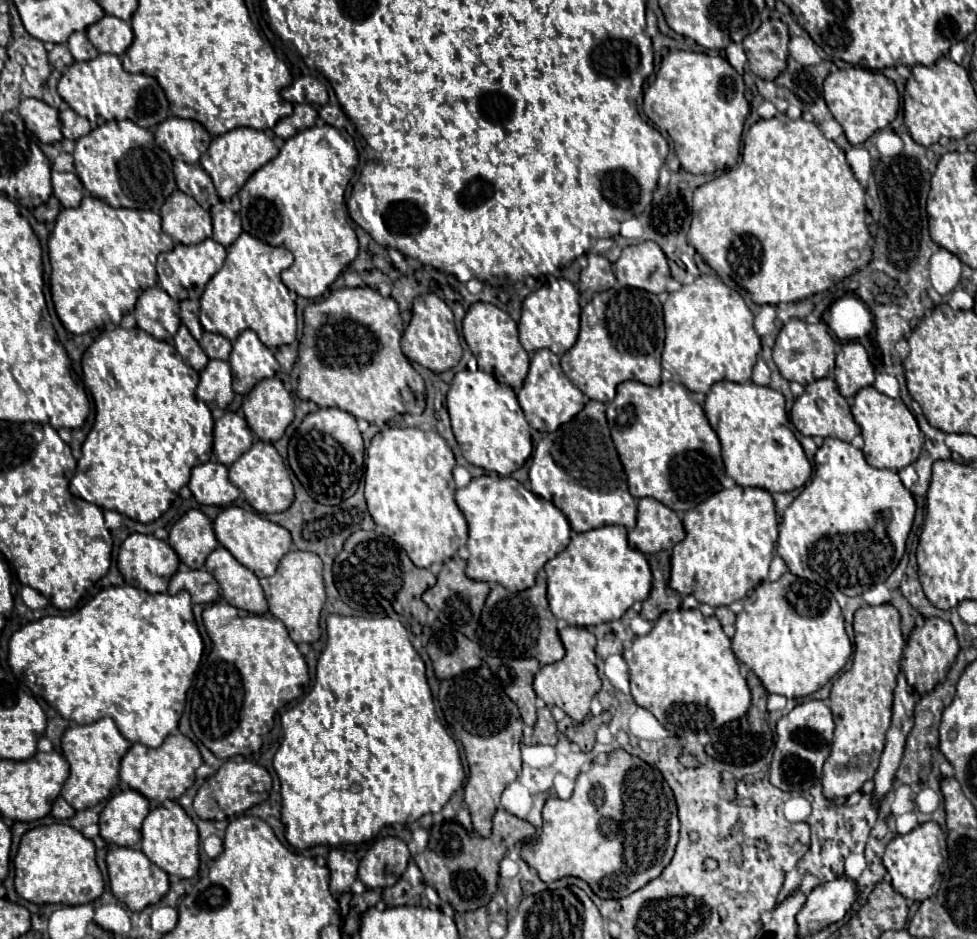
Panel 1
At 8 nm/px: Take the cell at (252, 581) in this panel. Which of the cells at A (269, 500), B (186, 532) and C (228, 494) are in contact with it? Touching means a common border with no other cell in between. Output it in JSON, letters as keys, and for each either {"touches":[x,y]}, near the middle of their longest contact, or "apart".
{"A":"apart","B":{"touches":[209,554]},"C":"apart"}

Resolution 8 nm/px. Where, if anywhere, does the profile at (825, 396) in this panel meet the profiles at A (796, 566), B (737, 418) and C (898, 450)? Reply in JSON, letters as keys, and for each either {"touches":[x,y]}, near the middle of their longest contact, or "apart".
{"A":{"touches":[837,438]},"B":{"touches":[791,422]},"C":{"touches":[853,418]}}

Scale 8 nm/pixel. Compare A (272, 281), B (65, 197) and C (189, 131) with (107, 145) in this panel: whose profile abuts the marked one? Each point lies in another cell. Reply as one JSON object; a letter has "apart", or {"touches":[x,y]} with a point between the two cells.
{"A":"apart","B":{"touches":[81,182]},"C":{"touches":[156,142]}}

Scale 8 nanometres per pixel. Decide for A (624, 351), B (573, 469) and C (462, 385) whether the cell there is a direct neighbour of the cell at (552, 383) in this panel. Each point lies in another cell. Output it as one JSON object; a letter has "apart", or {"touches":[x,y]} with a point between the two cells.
{"A":{"touches":[570,379]},"B":{"touches":[568,420]},"C":{"touches":[523,411]}}

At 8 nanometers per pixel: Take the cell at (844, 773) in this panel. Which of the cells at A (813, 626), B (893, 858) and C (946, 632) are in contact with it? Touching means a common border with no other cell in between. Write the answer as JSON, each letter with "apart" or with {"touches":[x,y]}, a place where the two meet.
{"A":{"touches":[842,670]},"B":"apart","C":{"touches":[902,654]}}

